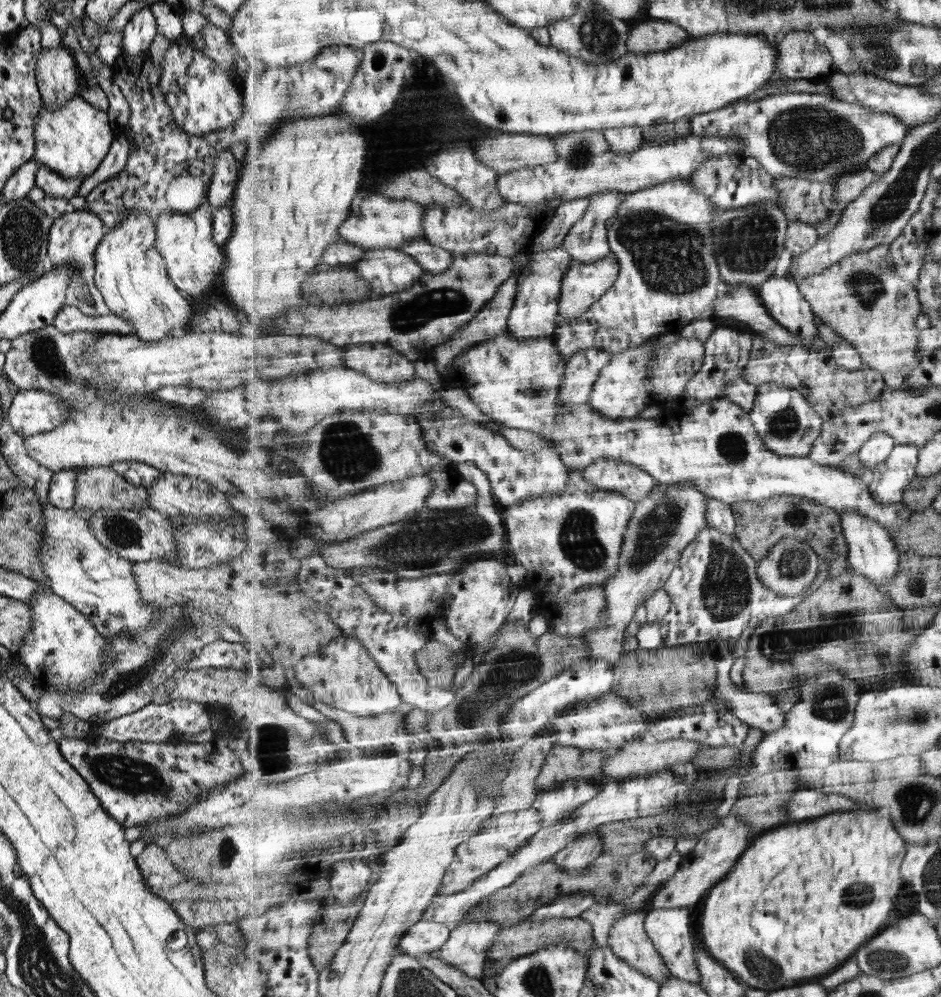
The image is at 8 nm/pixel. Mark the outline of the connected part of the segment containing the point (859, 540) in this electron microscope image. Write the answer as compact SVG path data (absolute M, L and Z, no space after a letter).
M843 512L842 525L850 548L848 556L850 566L857 572L864 574L879 588L884 582L892 582L894 576L900 572L901 552L890 537L888 530L858 512Z

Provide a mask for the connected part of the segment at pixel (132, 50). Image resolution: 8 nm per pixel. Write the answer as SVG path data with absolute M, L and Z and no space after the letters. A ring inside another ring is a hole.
M146 5L135 12L123 25L121 30L121 55L139 56L142 60L155 34L155 19L150 8Z

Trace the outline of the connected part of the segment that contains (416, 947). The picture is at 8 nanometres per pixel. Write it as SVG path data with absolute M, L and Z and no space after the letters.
M421 919L408 929L398 949L414 957L423 953L435 953L445 946L451 931L451 926Z

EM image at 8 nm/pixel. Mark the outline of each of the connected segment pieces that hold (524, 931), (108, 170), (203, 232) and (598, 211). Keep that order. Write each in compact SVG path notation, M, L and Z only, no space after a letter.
M581 916L573 918L549 918L541 921L528 919L521 924L501 928L495 938L496 941L488 952L484 966L484 974L487 980L500 975L505 970L505 967L516 958L533 954L533 952L543 950L547 946L563 942L571 948L578 950L581 954L584 954L590 961L590 952L592 952L592 946L595 941L593 923Z
M122 135L114 136L109 152L102 159L96 171L86 177L79 189L75 192L76 196L85 197L99 182L104 182L121 172L126 165L129 146Z
M205 198L192 212L161 211L155 220L153 246L163 259L169 280L190 303L207 299L209 295L214 294L213 278L222 267L222 248L212 241L213 212Z
M619 192L588 197L590 205L587 214L572 227L563 244L575 261L592 263L613 252L607 223L611 219L615 220L619 205L623 204L627 197L628 194Z

